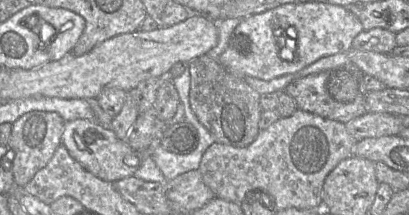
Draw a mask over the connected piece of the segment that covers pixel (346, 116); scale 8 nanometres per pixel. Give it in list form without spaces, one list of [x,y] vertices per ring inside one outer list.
[[[352,62],[338,68],[310,74],[291,82],[285,89],[296,102],[297,108],[325,119],[346,124],[366,112],[364,73]]]

